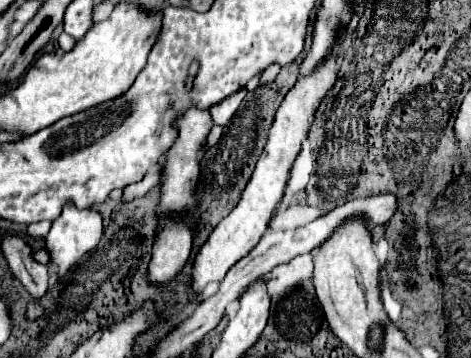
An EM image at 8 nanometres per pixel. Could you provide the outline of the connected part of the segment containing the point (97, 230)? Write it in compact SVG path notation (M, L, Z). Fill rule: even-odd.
M65 207L65 211L61 213L61 217L53 221L53 227L45 237L45 251L49 253L49 265L53 265L55 277L63 281L65 275L73 269L73 265L77 265L83 255L91 253L97 247L97 243L101 241L101 235L103 235L103 223L97 211Z

